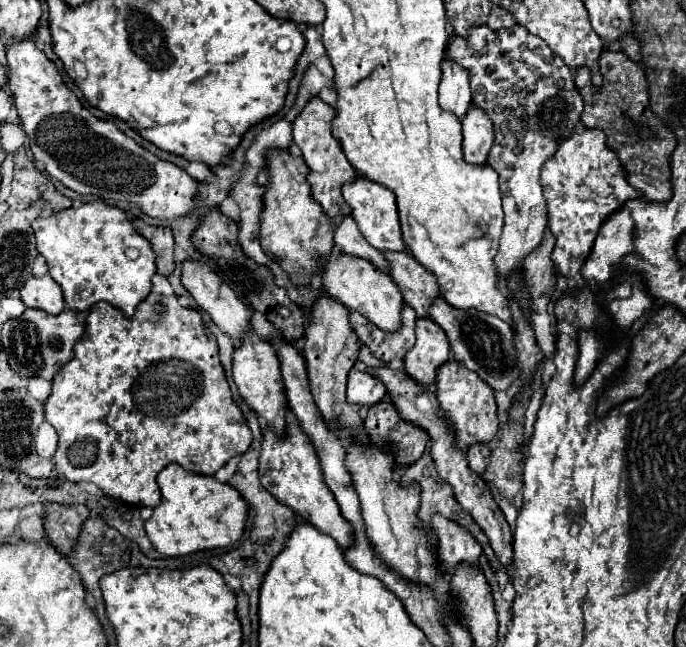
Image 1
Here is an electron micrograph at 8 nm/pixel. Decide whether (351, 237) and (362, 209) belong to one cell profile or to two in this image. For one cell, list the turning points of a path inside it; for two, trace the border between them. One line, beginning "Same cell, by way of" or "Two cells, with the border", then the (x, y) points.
Two cells, with the border (350, 214), (357, 223), (364, 239), (373, 248), (384, 253)

